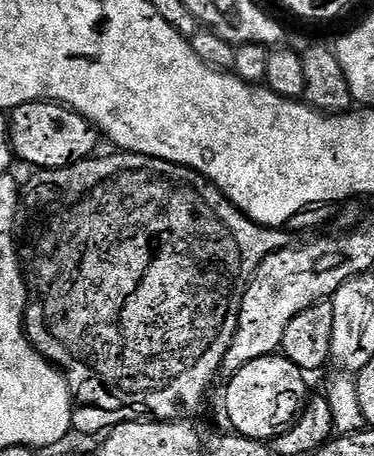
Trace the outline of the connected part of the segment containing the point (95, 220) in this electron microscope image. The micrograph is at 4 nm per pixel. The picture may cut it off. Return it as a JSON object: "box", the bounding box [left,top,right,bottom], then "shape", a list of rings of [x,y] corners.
{"box":[17,153,284,434],"shape":[[[111,153],[115,154],[107,154],[104,158],[92,156],[65,168],[32,173],[32,178],[24,186],[22,183],[21,197],[17,202],[19,230],[23,233],[21,270],[27,273],[27,310],[22,311],[23,324],[32,346],[64,375],[69,376],[71,425],[77,434],[101,434],[128,420],[180,421],[179,410],[183,410],[183,406],[191,406],[191,402],[203,406],[205,400],[199,396],[199,390],[207,394],[215,373],[220,373],[225,352],[239,323],[239,309],[243,303],[243,294],[247,291],[247,283],[255,277],[255,269],[273,251],[284,245],[282,229],[259,226],[249,220],[196,170],[188,170],[185,166],[173,165],[172,162],[145,157],[143,154]]]}

